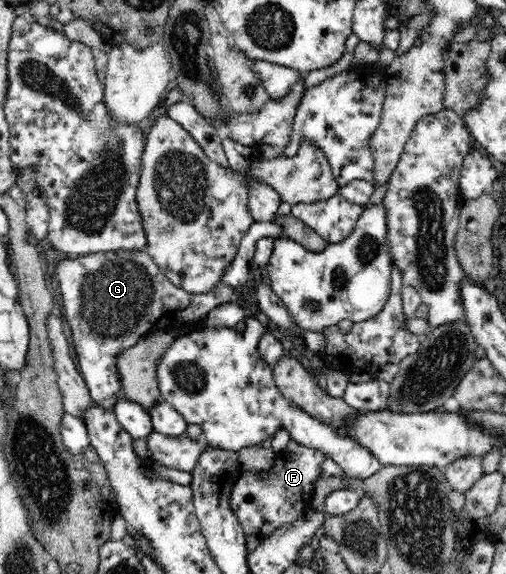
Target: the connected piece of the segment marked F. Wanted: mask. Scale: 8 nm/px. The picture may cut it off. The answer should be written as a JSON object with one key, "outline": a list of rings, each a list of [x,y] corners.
{"outline":[[[291,439],[284,451],[276,453],[273,468],[263,474],[259,481],[252,481],[248,471],[236,480],[229,496],[230,507],[233,507],[233,514],[247,536],[248,554],[273,531],[292,523],[316,503],[315,482],[322,475],[320,463],[326,458],[326,454]]]}

